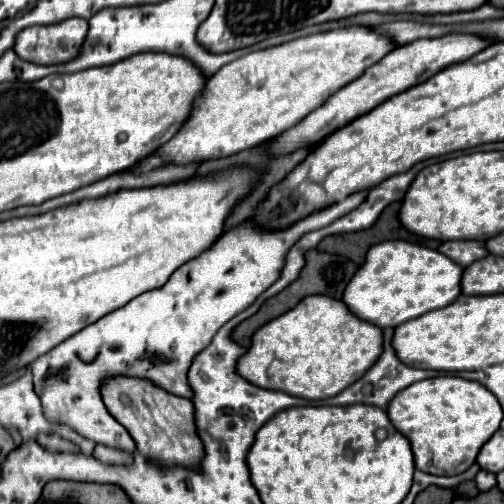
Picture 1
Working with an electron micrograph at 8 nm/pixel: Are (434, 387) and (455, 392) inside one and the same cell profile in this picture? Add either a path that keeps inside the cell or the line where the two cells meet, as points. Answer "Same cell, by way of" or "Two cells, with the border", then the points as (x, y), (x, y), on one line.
Same cell, by way of (463, 386), (459, 393)

